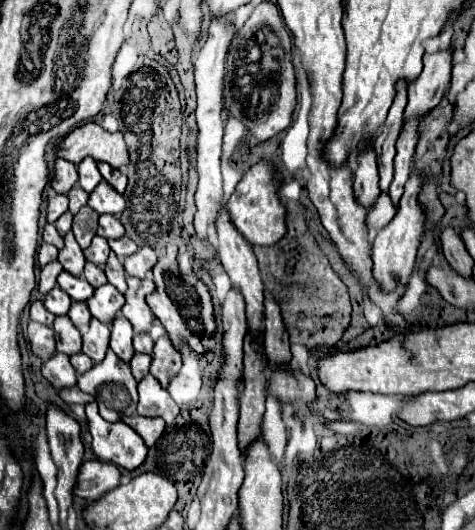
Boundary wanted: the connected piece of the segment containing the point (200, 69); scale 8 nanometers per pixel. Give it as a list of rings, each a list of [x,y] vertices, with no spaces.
[[[213,18],[209,24],[209,36],[195,58],[195,90],[197,90],[197,172],[199,172],[199,184],[195,192],[195,206],[197,214],[193,220],[195,234],[203,244],[217,244],[217,214],[223,206],[223,188],[221,188],[221,138],[223,138],[223,66],[225,66],[225,52],[231,42],[231,32],[221,24],[219,18]]]

